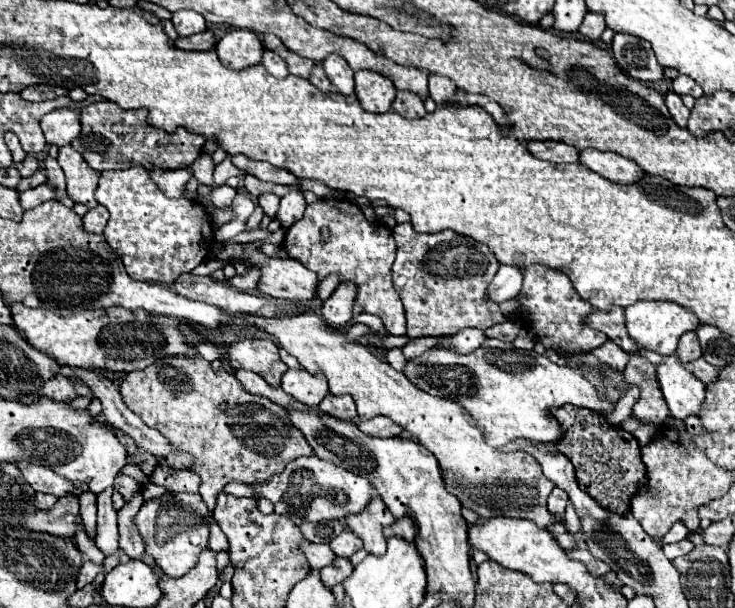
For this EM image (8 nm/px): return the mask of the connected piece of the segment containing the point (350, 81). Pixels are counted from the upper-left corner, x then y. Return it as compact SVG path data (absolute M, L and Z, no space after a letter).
M330 55L326 57L326 61L322 61L322 67L328 75L328 79L332 81L332 85L344 93L344 95L352 95L354 93L354 71L350 69L350 65L346 65L346 61L338 55Z

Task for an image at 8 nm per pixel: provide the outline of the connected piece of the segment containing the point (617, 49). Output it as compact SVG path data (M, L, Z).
M616 33L612 41L612 51L616 63L624 69L626 75L644 83L662 79L664 67L656 61L648 41L626 33Z

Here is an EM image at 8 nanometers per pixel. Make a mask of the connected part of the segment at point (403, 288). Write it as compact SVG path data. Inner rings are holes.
M400 223L392 233L398 245L392 283L406 309L406 335L410 339L454 335L466 327L484 331L508 319L508 315L486 297L486 289L500 267L498 259L486 245L448 229L434 235L416 233L412 223Z

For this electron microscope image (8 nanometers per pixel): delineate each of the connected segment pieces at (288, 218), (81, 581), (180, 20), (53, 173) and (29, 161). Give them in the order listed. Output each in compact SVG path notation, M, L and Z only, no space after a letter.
M294 189L288 195L284 195L278 209L278 219L282 227L288 229L290 225L294 225L294 221L298 221L304 215L304 209L306 209L306 201L300 189Z
M84 561L82 569L80 569L80 575L78 575L78 589L82 589L82 587L88 585L88 583L92 583L100 571L102 571L102 565L98 567L98 565L92 563L92 561Z
M176 11L172 17L172 23L180 37L190 37L196 33L202 33L206 29L206 21L196 11Z
M46 157L44 159L44 167L46 167L46 173L48 173L48 183L56 187L56 199L60 201L64 195L66 195L66 181L64 181L64 173L60 171L60 165L54 157Z
M28 155L22 163L14 163L14 167L18 169L18 173L20 173L22 177L30 177L30 175L36 173L36 169L38 169L38 161L34 159L34 155Z

